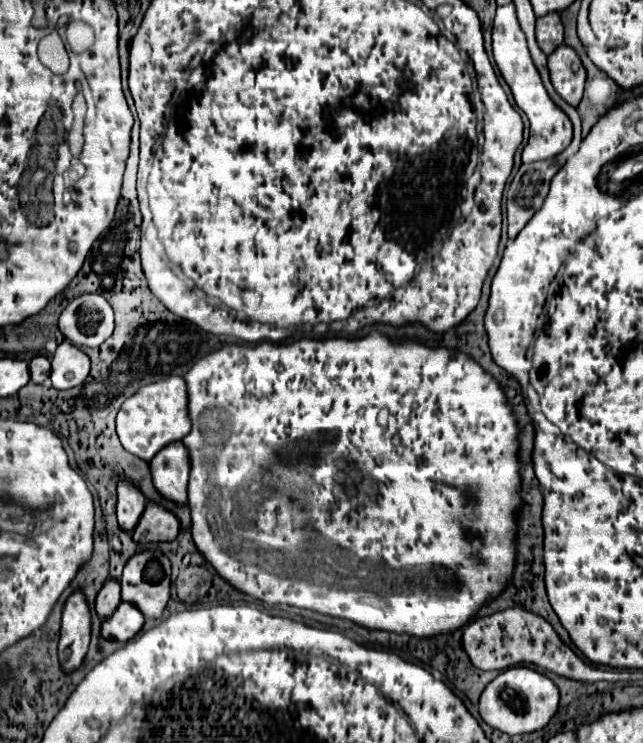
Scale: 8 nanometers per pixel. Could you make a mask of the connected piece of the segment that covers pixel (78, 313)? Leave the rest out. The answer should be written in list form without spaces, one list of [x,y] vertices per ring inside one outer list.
[[[98,293],[80,295],[62,311],[58,327],[70,343],[78,347],[98,347],[114,331],[114,311]]]

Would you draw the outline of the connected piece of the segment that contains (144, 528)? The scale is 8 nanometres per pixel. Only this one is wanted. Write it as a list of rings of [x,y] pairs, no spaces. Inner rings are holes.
[[[146,501],[146,509],[132,531],[132,537],[140,545],[158,543],[158,541],[172,541],[180,531],[178,517],[164,509],[156,501]]]

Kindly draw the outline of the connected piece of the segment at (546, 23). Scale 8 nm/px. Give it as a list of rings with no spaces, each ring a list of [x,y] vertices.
[[[548,13],[536,19],[536,39],[546,55],[550,55],[564,41],[564,27],[558,13]]]

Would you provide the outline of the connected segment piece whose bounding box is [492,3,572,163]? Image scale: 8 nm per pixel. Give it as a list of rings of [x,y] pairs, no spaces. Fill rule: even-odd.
[[[506,3],[496,9],[496,17],[494,17],[494,25],[492,25],[492,51],[494,51],[494,61],[496,61],[504,81],[508,83],[516,105],[526,113],[526,117],[530,121],[530,139],[528,139],[526,147],[522,149],[522,161],[532,163],[532,161],[556,157],[572,141],[572,123],[570,123],[568,115],[560,107],[556,107],[556,103],[548,97],[548,93],[542,85],[542,79],[530,59],[530,53],[526,47],[526,37],[518,23],[514,3]]]

